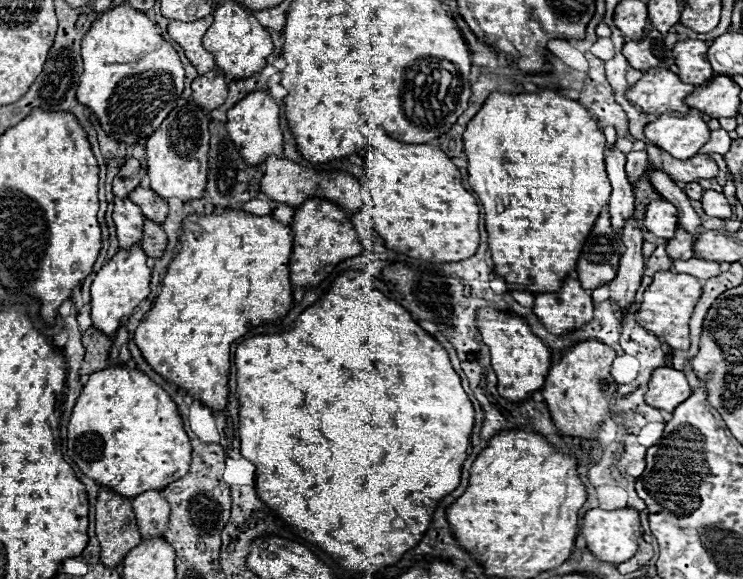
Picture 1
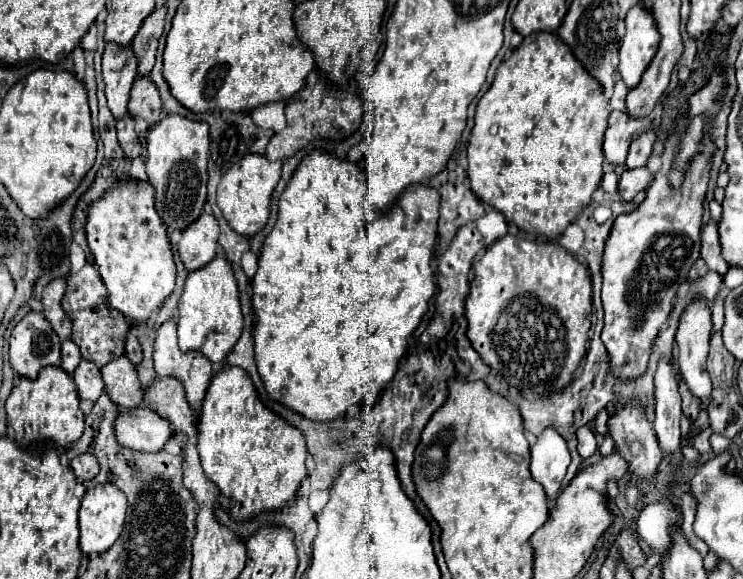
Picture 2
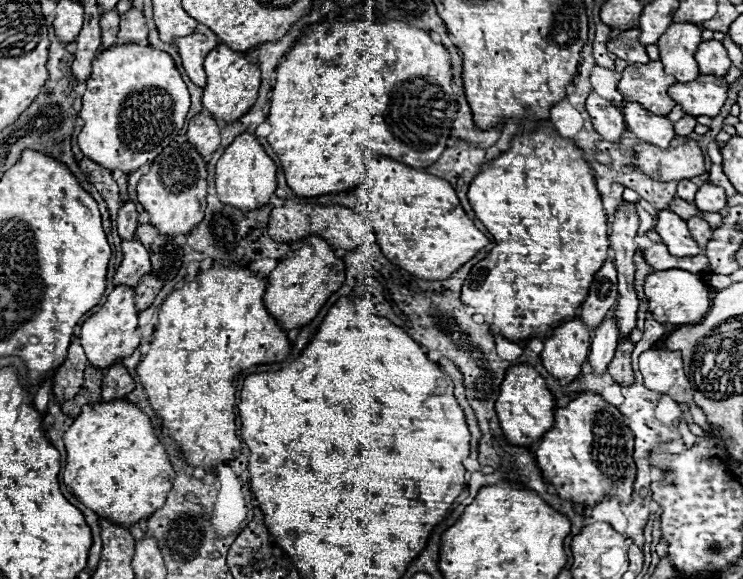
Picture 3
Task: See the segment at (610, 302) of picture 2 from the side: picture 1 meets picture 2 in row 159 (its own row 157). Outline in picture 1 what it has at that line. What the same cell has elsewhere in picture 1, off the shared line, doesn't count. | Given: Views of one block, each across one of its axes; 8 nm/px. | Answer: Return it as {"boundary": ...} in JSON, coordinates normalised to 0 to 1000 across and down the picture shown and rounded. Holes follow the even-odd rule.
{"boundary":[[[891,263],[891,294],[910,314],[934,314],[942,307],[964,307],[966,283],[953,266],[937,266],[929,276],[910,276]]]}

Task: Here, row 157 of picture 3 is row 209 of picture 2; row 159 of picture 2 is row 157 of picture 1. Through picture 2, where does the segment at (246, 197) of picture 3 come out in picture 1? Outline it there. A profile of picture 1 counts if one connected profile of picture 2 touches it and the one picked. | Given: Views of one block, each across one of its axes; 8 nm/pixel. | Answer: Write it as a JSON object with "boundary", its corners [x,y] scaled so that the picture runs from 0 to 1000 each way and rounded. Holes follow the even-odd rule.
{"boundary":[[[342,155],[307,190],[307,231],[320,252],[326,273],[336,283],[355,280],[363,266],[380,266],[380,225],[377,225],[377,183],[361,155]]]}

